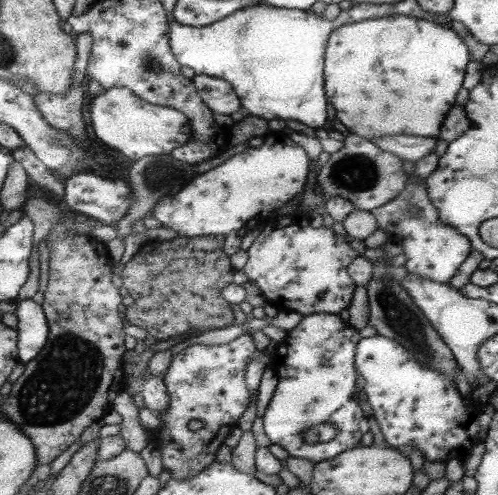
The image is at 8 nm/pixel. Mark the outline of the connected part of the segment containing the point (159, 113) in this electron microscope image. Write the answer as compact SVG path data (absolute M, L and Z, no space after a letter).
M115 86L107 89L102 95L94 97L90 120L98 136L106 145L118 148L122 154L130 156L134 161L142 160L152 154L173 154L173 152L184 145L194 141L194 126L187 114L179 109L168 106L160 106L144 100L138 96L130 87Z

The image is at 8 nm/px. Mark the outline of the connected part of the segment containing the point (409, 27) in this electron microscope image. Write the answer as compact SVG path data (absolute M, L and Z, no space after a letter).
M402 15L386 16L386 18L376 18L376 20L362 20L356 24L350 23L346 26L342 25L340 28L334 28L328 38L324 60L324 90L331 113L347 127L350 133L356 133L364 139L372 140L382 135L438 137L444 119L456 105L456 94L463 86L464 74L466 74L466 68L471 58L468 45L464 43L456 31L450 28L450 24L444 26L444 24L436 24L431 20Z

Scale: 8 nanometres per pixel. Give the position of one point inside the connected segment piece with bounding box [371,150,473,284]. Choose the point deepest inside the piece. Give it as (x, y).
(434, 250)

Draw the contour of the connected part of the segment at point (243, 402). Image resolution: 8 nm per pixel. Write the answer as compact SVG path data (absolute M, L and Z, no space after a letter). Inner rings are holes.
M245 333L229 344L222 346L196 344L174 356L172 366L165 377L170 395L172 395L172 408L161 417L164 426L154 431L154 442L163 449L164 468L171 470L172 476L176 479L188 479L199 475L200 471L216 462L216 450L220 448L222 442L225 442L222 438L226 438L228 432L236 428L239 418L248 407L251 395L246 384L244 364L246 364L246 358L256 350L252 340L250 334ZM196 420L200 420L204 427L190 430L190 422L197 422Z

